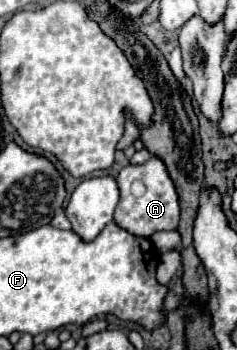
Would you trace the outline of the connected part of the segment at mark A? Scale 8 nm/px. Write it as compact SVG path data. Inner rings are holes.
M151 158L149 162L141 164L141 166L133 166L133 164L125 166L117 176L117 184L119 184L121 200L119 200L117 210L115 210L115 224L119 228L127 230L129 234L133 234L137 238L151 238L153 232L177 228L177 222L179 222L177 192L173 190L173 182L165 170L165 164L159 158ZM135 182L143 184L141 194L135 194L131 190L131 186Z

